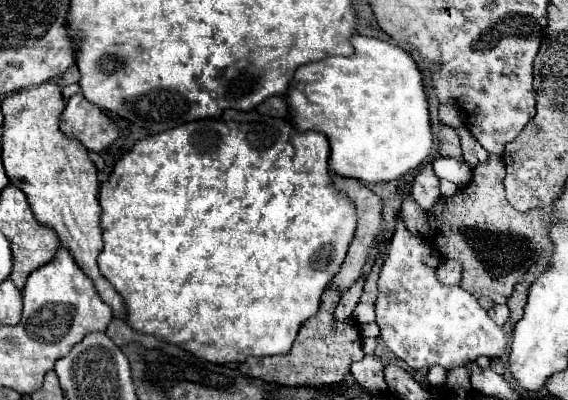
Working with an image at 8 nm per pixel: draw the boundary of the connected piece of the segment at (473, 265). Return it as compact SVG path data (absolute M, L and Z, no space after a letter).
M490 155L486 163L478 165L472 171L470 185L466 185L464 189L458 189L456 195L452 195L448 199L438 199L436 205L428 211L428 225L430 225L428 243L432 247L436 247L444 259L456 259L462 265L464 281L460 283L460 287L466 289L468 293L472 293L474 297L486 295L486 297L494 299L494 303L500 303L500 305L508 301L514 285L524 275L526 267L536 263L538 253L544 253L546 261L548 261L548 249L550 249L548 227L546 227L548 219L544 217L544 213L540 209L526 211L526 213L512 209L504 195L504 185L502 185L504 175L506 175L506 169L502 165L502 159Z

